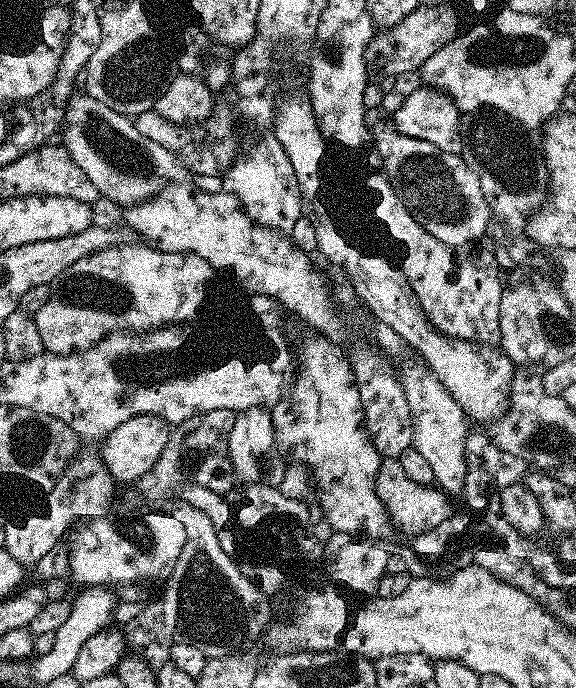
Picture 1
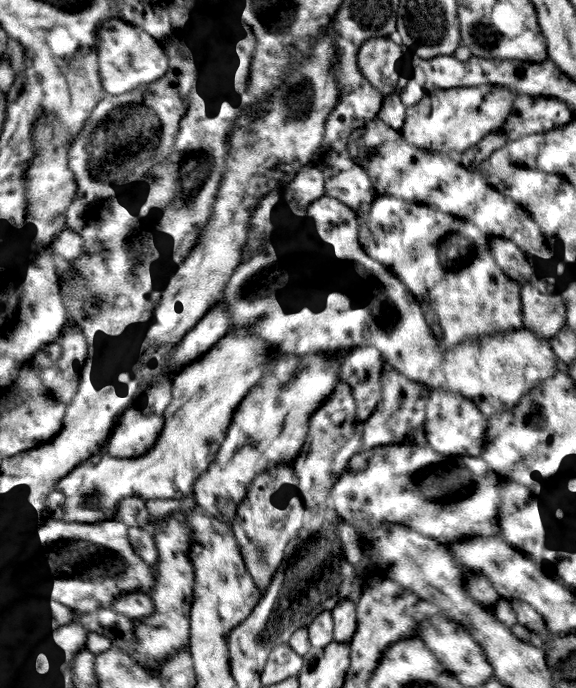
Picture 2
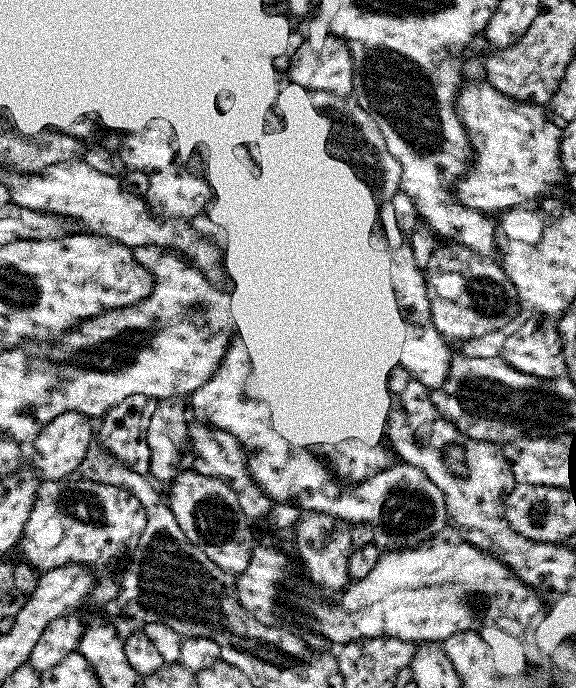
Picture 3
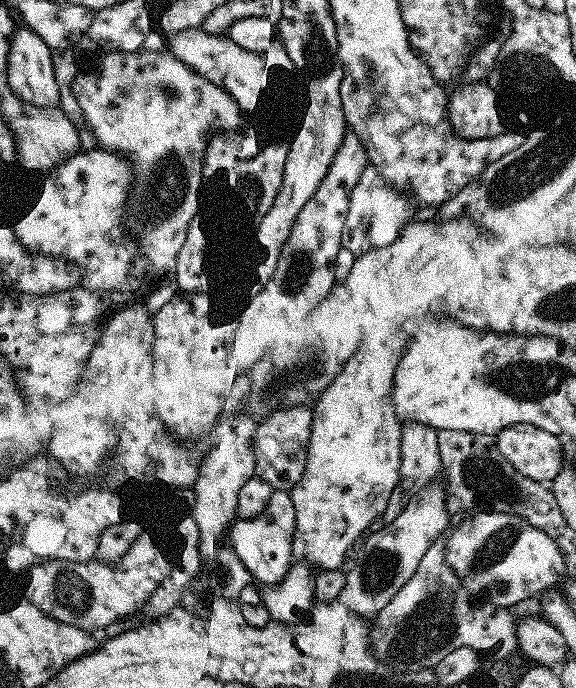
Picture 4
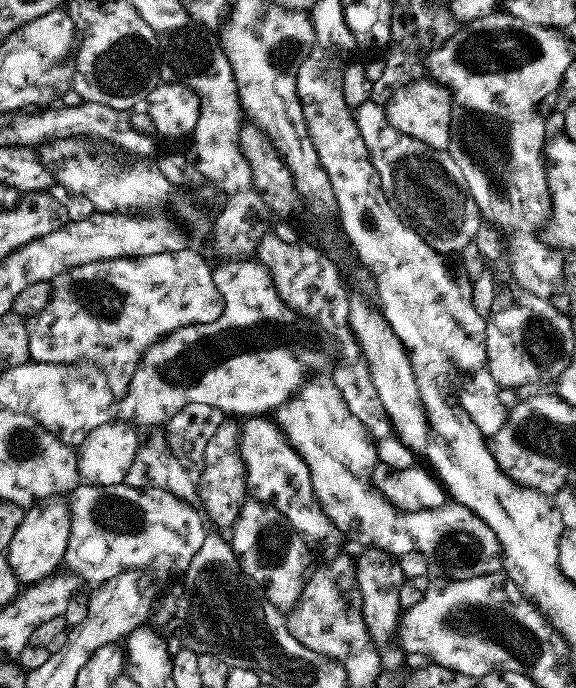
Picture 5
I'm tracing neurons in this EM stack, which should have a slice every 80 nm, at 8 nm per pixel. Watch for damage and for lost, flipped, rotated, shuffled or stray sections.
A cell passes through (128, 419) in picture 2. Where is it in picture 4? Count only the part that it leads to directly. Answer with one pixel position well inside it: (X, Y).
(266, 549)

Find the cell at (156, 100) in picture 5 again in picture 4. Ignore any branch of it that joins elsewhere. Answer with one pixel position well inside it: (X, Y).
(473, 111)

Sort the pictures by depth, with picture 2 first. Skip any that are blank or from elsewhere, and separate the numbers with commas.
2, 5, 3, 1, 4

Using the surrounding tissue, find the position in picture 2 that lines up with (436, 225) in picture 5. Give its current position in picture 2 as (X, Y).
(120, 167)

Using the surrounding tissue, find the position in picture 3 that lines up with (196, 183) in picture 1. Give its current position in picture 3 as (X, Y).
(98, 167)

